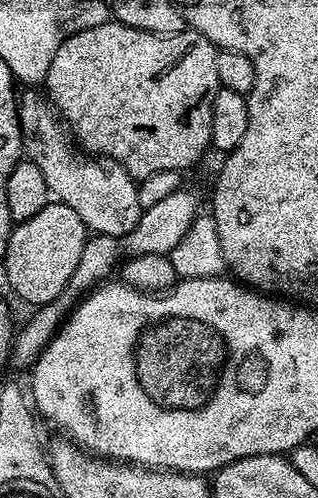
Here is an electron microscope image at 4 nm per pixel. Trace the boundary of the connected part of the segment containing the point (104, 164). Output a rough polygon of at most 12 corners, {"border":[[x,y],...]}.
{"border":[[42,91],[17,100],[23,156],[92,233],[143,213],[135,177],[76,151]]}

